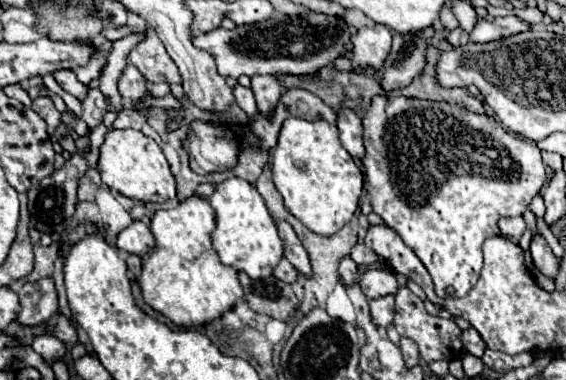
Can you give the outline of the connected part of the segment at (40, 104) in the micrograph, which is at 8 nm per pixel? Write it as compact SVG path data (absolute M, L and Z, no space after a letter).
M40 97L32 103L32 109L46 121L48 133L54 133L56 127L60 125L60 111L54 107L54 103L48 97Z

